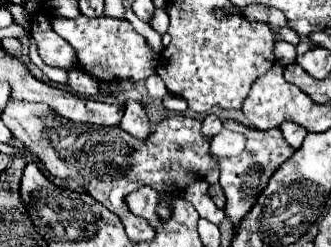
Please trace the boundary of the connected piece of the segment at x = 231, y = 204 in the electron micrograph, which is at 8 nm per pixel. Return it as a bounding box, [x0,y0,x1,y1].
[219,121,295,231]

